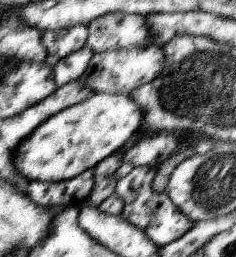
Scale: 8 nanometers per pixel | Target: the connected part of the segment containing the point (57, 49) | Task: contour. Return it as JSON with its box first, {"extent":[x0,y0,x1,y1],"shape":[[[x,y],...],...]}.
{"extent":[42,25,88,58],"shape":[[[78,25],[62,30],[47,30],[42,33],[42,42],[51,55],[60,58],[80,50],[86,45],[88,26]]]}

